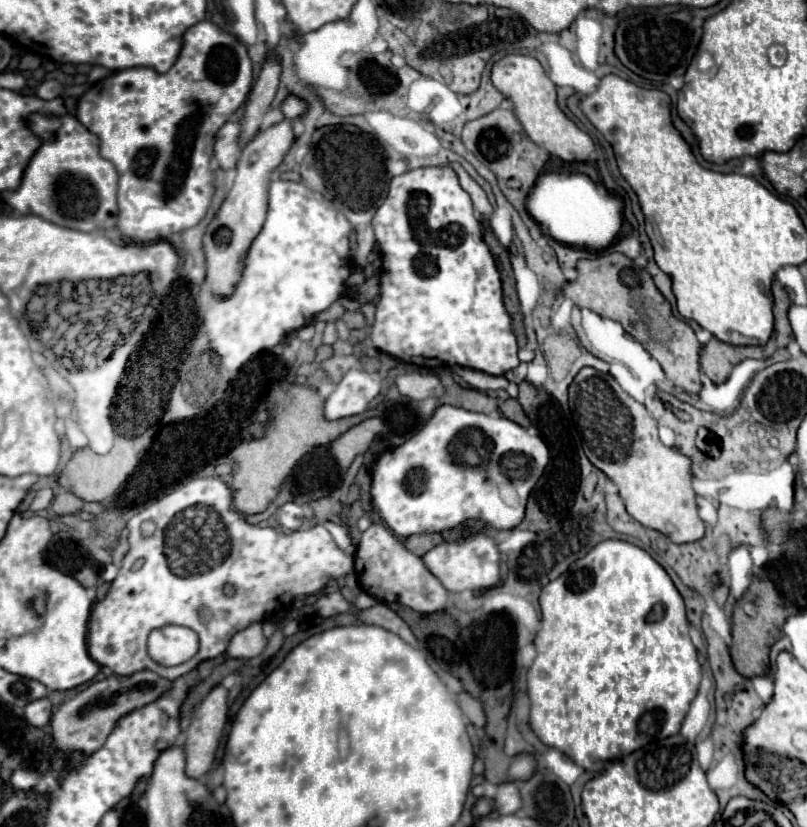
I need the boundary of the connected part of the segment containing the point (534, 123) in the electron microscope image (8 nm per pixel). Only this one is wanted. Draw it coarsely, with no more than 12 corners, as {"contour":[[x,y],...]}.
{"contour":[[506,55],[492,83],[538,147],[588,161],[594,143],[558,107],[538,59]]}

